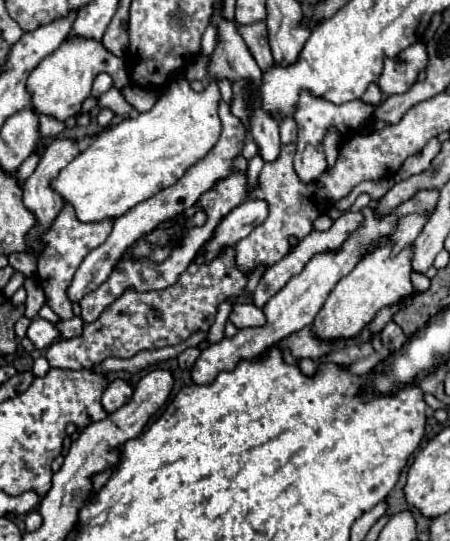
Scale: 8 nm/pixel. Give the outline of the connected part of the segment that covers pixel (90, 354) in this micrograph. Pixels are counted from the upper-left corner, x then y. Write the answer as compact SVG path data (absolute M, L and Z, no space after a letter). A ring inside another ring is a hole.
M226 250L224 256L214 258L210 264L192 262L178 282L154 292L126 290L112 306L108 306L100 318L84 326L82 336L72 340L56 340L46 350L46 360L52 368L82 370L104 362L106 358L132 358L142 350L156 350L164 346L176 346L196 332L206 332L214 318L216 308L224 298L244 294L248 276L238 274L234 266L234 250Z

